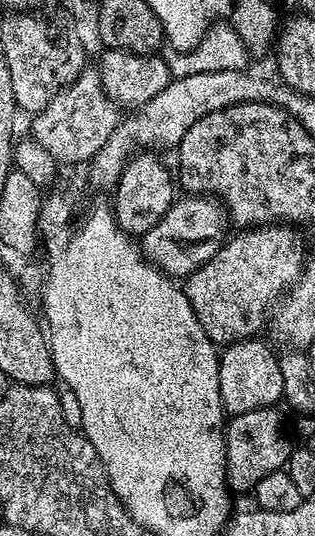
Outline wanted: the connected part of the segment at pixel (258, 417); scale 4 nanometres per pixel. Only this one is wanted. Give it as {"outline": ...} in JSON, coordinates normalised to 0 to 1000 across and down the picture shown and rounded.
{"outline":[[[848,757],[806,769],[733,774],[711,826],[724,860],[724,903],[740,916],[797,916],[819,896],[832,896],[832,888],[857,888],[857,881],[911,871],[933,826],[914,819],[914,810],[902,804],[902,780],[883,767],[876,757]]]}

